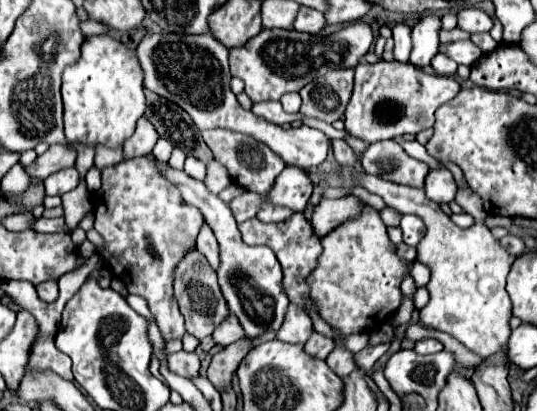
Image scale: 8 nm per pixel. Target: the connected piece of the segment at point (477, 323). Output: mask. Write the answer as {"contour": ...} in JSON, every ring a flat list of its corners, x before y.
{"contour":[[365,171,355,175,355,185,379,195,399,213,413,213,425,221,427,233,417,245,417,261,431,269,431,281,427,283,431,299,419,311,421,323,429,329,449,333,483,359,505,349,511,335,511,299,505,291,505,277,515,257,505,253,487,229,485,221,475,221,473,227,459,229,437,203,425,199,423,189,391,183]]}

